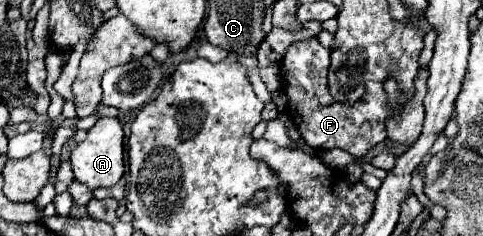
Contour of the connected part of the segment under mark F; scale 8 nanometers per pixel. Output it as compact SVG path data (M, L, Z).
M317 37L295 41L293 47L287 49L281 71L285 93L289 97L287 111L291 113L293 123L297 125L299 133L313 149L343 149L351 153L355 159L365 157L377 143L385 141L385 119L389 115L387 95L383 91L383 83L367 83L367 93L355 103L345 105L333 101L327 89L327 69L331 65L329 49L325 49Z

